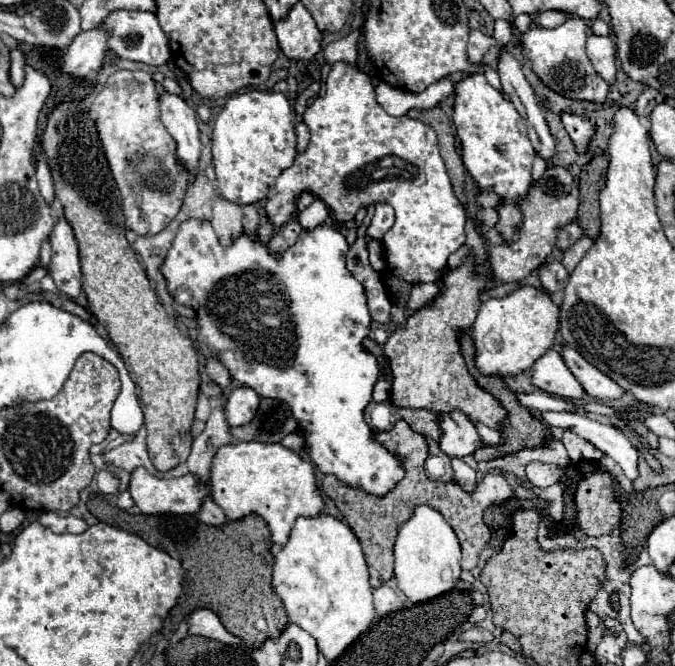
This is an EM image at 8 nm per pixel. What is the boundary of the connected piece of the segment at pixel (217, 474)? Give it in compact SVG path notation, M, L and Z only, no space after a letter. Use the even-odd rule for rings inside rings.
M237 442L237 444L227 444L221 446L213 458L213 470L209 478L211 486L211 498L225 510L229 520L239 520L247 514L259 514L269 530L271 530L271 540L277 546L285 546L291 528L295 526L297 518L301 516L319 516L325 508L325 502L321 498L319 486L315 482L315 472L313 464L309 460L303 460L297 452L285 448L283 444L263 444L263 442Z

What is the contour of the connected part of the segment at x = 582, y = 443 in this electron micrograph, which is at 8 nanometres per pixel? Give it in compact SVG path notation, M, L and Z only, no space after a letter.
M565 430L561 442L565 444L565 448L567 448L567 452L569 452L569 458L571 458L571 462L575 462L575 464L577 464L579 460L595 460L595 462L597 462L597 460L603 458L603 452L601 452L599 448L595 448L591 442L579 438L577 434L573 434L573 432L569 432L569 430Z

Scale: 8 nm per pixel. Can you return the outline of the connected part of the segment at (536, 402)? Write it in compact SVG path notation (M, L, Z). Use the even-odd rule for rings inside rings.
M519 392L515 394L519 404L525 406L527 410L567 410L567 412L573 412L575 408L579 408L577 404L569 402L569 400L563 400L563 398L557 398L557 396L551 396L551 394L545 394L545 392Z

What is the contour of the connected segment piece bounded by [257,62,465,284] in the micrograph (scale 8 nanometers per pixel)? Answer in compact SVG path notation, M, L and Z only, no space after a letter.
M335 62L327 76L325 88L325 96L315 98L303 114L303 122L311 130L309 146L305 148L305 152L299 152L295 156L293 166L283 170L283 174L267 194L267 222L257 228L259 242L267 244L271 240L271 226L279 228L293 220L293 216L297 214L297 198L303 192L309 192L323 200L337 222L353 220L361 206L367 208L369 204L387 202L395 210L395 224L391 226L391 230L387 230L383 240L389 270L411 284L441 280L441 276L447 272L447 256L465 242L465 208L453 194L449 174L445 170L443 158L439 156L435 130L409 116L389 116L375 98L375 86L371 84L371 78L355 64Z

